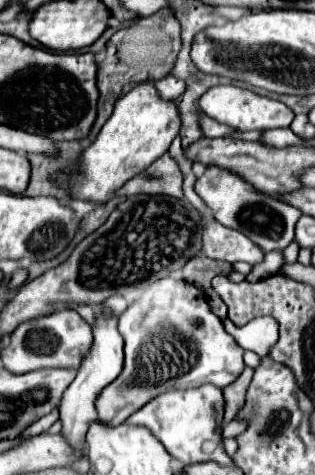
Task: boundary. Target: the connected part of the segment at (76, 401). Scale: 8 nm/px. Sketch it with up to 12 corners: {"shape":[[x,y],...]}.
{"shape":[[116,317],[96,319],[94,345],[60,403],[62,437],[86,451],[96,397],[124,367]]}

